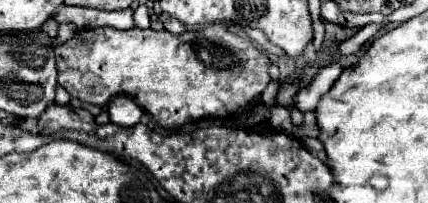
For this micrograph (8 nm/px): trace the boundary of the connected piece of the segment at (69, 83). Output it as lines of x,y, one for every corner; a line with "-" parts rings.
209,25
185,31
181,35
173,35
169,31
153,31
153,29
115,29
115,27
97,27
77,31
73,39
55,45
57,69
59,69
59,85
75,99
107,105
117,95
129,95
137,99
137,103
151,113
151,117
161,127
185,125
189,119
203,117
229,117
241,113
249,107
255,95
261,95
269,83
269,57
255,49
255,45
247,37
239,37
225,29
223,25

